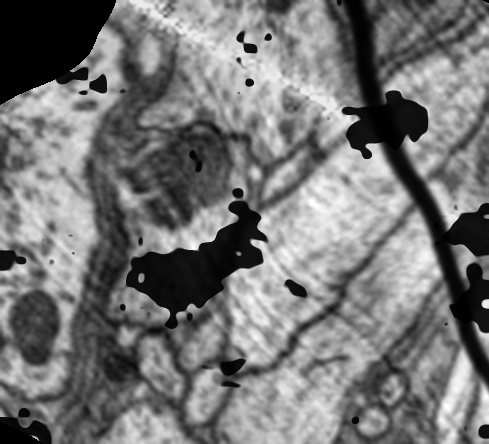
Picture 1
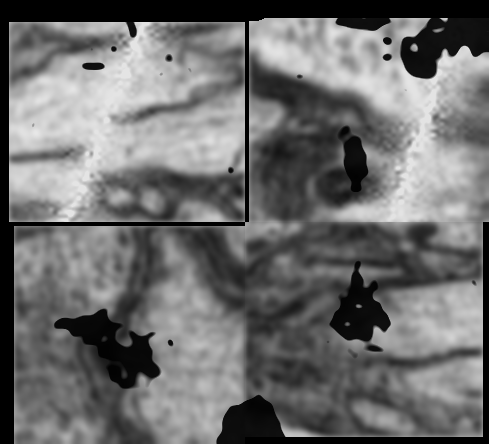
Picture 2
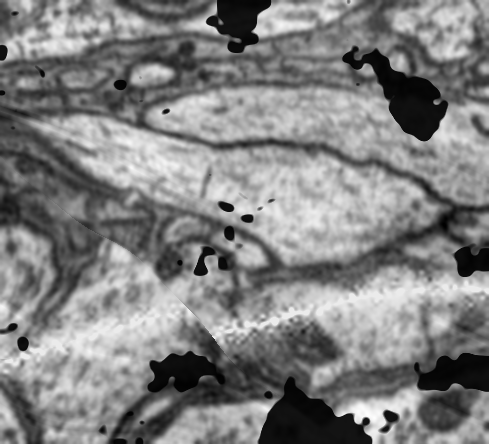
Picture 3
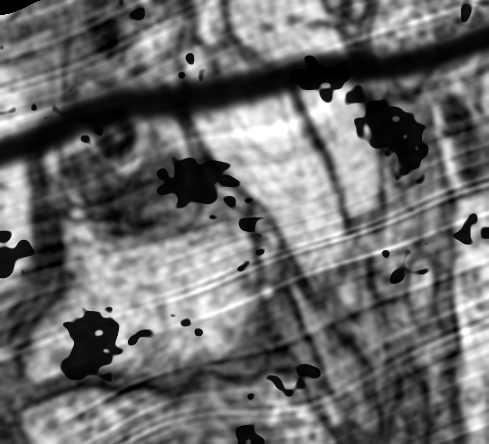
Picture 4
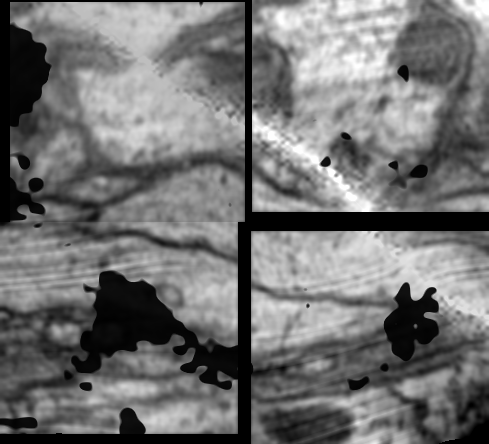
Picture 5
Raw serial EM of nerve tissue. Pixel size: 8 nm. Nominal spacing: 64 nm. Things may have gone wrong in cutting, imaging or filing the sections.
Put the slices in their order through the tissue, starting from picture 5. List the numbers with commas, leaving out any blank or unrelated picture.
5, 1, 3, 2, 4

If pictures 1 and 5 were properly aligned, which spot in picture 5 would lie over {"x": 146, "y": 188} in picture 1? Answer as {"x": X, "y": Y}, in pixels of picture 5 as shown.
{"x": 199, "y": 72}

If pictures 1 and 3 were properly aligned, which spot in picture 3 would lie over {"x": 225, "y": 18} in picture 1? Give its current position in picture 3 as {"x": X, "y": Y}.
{"x": 70, "y": 402}

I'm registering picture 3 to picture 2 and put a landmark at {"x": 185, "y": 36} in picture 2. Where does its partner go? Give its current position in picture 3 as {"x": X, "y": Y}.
{"x": 412, "y": 256}

